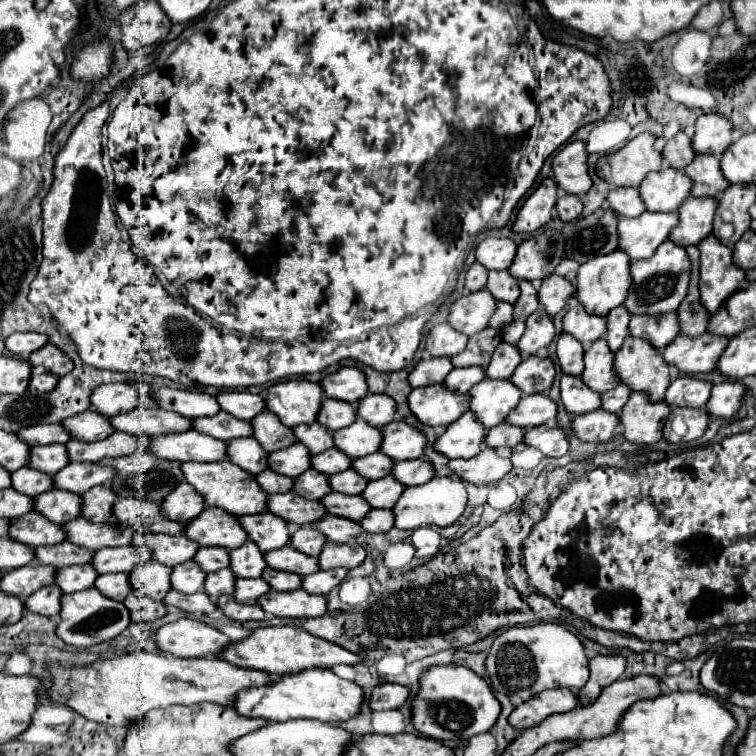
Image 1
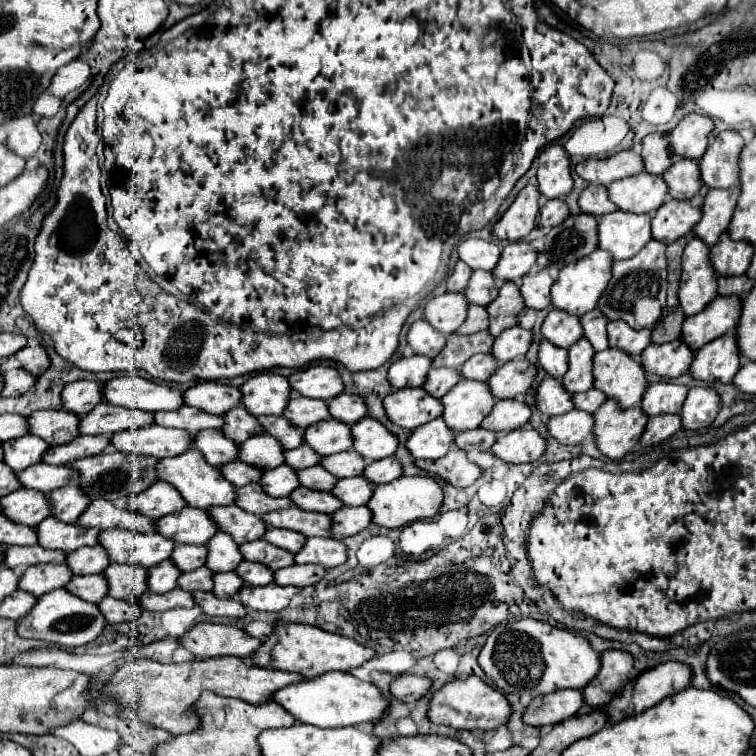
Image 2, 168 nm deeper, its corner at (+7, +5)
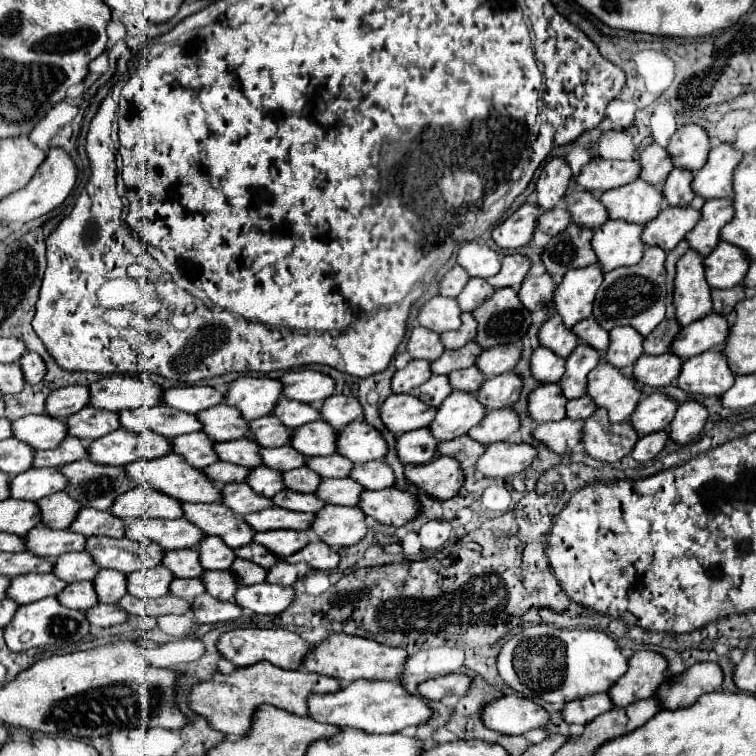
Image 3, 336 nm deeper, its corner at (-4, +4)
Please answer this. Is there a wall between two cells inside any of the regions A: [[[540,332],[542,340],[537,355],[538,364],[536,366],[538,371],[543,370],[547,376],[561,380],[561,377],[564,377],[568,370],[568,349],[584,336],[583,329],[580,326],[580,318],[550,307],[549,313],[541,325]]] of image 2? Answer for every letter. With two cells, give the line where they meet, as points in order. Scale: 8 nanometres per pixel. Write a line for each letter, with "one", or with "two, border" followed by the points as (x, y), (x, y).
A: two, border (542, 339), (544, 337), (556, 346), (567, 350)

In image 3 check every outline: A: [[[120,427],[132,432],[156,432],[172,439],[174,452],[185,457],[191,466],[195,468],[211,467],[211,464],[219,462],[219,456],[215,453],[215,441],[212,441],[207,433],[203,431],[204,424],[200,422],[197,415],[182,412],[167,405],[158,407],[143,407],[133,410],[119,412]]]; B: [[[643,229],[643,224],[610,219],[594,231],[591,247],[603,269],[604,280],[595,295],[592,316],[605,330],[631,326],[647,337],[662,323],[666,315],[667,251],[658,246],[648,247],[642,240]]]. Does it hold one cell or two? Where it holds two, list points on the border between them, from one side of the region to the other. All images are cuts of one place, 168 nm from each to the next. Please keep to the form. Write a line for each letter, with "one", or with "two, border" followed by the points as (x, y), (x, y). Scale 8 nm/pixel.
A: two, border (202, 431), (191, 431), (171, 438)
B: two, border (647, 246), (642, 257), (633, 265), (615, 267), (604, 273)

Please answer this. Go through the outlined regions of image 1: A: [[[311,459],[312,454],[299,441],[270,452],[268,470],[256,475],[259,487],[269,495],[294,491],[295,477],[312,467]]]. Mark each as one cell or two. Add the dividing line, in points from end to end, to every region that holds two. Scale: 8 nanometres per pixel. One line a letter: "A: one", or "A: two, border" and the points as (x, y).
A: two, border (268, 469), (281, 474), (294, 478)

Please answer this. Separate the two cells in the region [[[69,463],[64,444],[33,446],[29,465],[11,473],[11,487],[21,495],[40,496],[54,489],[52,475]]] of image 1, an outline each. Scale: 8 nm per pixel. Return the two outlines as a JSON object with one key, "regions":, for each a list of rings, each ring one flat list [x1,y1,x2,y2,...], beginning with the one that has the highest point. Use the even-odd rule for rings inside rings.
{"regions":[[[64,444,39,445,31,449,29,465,35,468,35,471,53,475,60,472,69,463,67,447]],[[27,465,11,473,11,487,21,495,40,496,43,492,54,489,52,475,47,472,35,471]]]}

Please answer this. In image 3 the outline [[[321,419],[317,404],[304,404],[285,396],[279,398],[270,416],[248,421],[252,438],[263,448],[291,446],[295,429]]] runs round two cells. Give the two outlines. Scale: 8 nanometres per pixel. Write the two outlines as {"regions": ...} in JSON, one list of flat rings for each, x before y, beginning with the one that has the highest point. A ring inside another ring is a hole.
{"regions":[[[285,396,279,398,273,414,285,426,292,428,294,431,304,424,310,424,321,419,321,411,317,404,304,404,304,402,297,402,297,400,291,400]],[[273,413,270,416,263,416,248,421,252,438,263,448,280,448,291,446,293,441,292,428,285,426]]]}

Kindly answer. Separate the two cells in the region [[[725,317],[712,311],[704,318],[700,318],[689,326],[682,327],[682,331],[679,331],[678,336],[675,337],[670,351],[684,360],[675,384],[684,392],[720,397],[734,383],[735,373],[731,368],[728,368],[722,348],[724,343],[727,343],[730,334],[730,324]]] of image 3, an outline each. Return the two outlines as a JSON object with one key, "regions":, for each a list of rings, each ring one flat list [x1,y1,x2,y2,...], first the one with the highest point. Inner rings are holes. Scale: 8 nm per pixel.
{"regions":[[[712,311,704,318,682,327,670,351,683,360,689,360,707,350,723,347,730,334,730,324,725,317]],[[721,347,684,360,675,384,687,393,720,397,731,388,734,380,735,373,728,368]]]}

